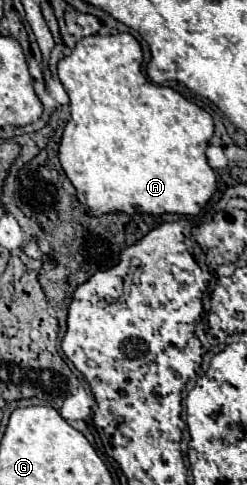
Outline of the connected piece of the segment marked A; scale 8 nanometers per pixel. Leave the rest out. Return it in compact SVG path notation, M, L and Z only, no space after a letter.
M117 33L117 35L107 35L107 37L93 35L93 37L85 37L83 41L79 41L75 45L73 53L59 61L59 81L63 83L63 87L69 95L71 119L75 123L75 127L65 125L61 145L59 145L59 161L61 161L61 167L67 175L67 179L77 189L77 197L87 207L89 215L103 215L103 213L129 213L131 215L131 207L135 207L141 213L149 213L149 215L163 215L163 213L197 215L205 207L205 203L213 197L213 193L217 189L215 171L209 167L207 157L205 157L205 147L209 145L209 139L213 135L213 119L207 111L203 111L199 105L187 101L175 89L155 85L141 73L141 45L131 33Z

